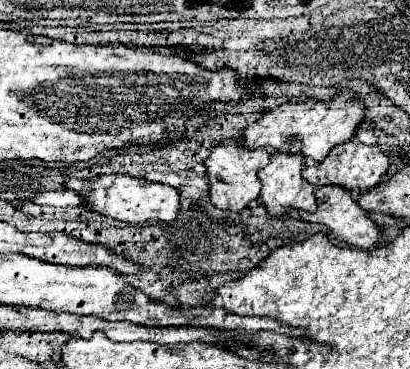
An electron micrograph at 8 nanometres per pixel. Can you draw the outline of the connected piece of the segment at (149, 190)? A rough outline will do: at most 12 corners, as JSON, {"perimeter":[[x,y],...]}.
{"perimeter":[[133,176],[65,182],[85,206],[121,220],[171,222],[179,192]]}

